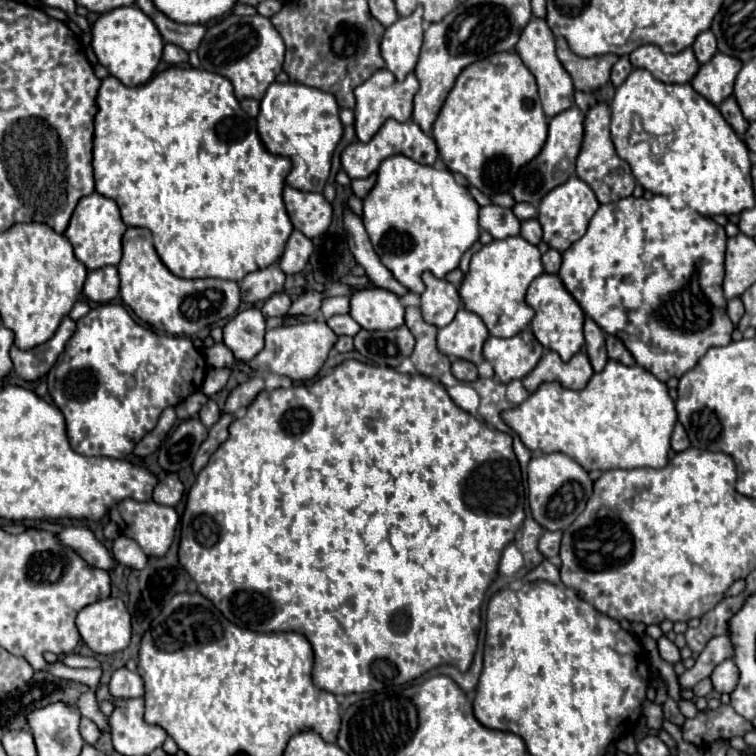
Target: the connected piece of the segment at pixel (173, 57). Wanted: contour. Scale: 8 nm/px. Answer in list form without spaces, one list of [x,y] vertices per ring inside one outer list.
[[[166,44],[164,46],[164,60],[168,64],[186,64],[188,62],[188,52],[174,46],[174,44]]]

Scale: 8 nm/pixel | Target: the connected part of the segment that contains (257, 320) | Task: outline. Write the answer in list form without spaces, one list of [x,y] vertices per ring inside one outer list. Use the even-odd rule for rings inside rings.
[[[248,308],[238,312],[224,326],[224,344],[232,350],[236,360],[250,362],[264,348],[266,320],[260,310]]]

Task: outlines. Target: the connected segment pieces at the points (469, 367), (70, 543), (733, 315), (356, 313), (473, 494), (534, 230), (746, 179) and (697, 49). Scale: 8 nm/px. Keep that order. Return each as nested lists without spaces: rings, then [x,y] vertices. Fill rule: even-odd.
[[[456,360],[452,364],[452,374],[462,382],[474,382],[478,378],[476,366],[472,362],[468,362],[468,360]]]
[[[68,526],[62,532],[56,532],[58,542],[66,544],[66,548],[74,548],[78,556],[82,556],[90,566],[110,570],[114,568],[114,560],[110,552],[94,538],[94,534],[86,526]]]
[[[734,298],[734,300],[728,300],[728,316],[734,324],[738,324],[738,320],[742,318],[744,314],[744,304],[740,298]]]
[[[356,290],[350,306],[350,316],[366,330],[396,330],[404,326],[404,304],[388,290]]]
[[[346,360],[312,384],[260,392],[246,414],[230,424],[228,440],[210,456],[210,462],[188,492],[178,556],[180,564],[196,580],[198,592],[232,624],[254,632],[292,630],[304,634],[314,648],[312,676],[318,688],[332,694],[372,692],[392,684],[406,684],[440,664],[452,664],[462,672],[470,668],[478,646],[476,632],[484,594],[498,574],[502,550],[514,540],[524,516],[522,472],[512,450],[512,436],[490,428],[456,406],[438,380],[422,374],[400,374],[388,366]]]
[[[524,220],[522,222],[522,232],[520,232],[520,236],[524,238],[524,240],[528,240],[530,244],[538,244],[540,240],[542,240],[542,226],[540,226],[540,222],[538,220]]]
[[[636,68],[626,82],[616,88],[614,100],[610,102],[610,112],[610,130],[616,152],[630,164],[632,174],[642,188],[654,194],[680,196],[686,206],[702,216],[730,216],[754,208],[754,190],[750,178],[752,160],[746,144],[722,118],[718,108],[700,96],[690,84],[664,84],[648,70]],[[632,114],[642,118],[644,130],[650,134],[674,134],[674,140],[662,158],[654,160],[650,146],[644,142],[628,142],[632,132]]]
[[[710,30],[702,32],[702,34],[696,38],[696,42],[694,42],[692,48],[694,48],[694,54],[696,54],[696,58],[698,58],[700,64],[708,62],[708,60],[716,54],[716,38],[714,38],[714,34],[712,34]]]

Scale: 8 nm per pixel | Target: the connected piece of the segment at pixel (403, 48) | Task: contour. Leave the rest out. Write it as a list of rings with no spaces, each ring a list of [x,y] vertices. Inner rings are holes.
[[[416,8],[410,16],[398,18],[384,32],[380,46],[382,58],[386,62],[386,68],[396,76],[396,80],[404,80],[406,74],[416,68],[422,48],[422,22],[422,8]]]

